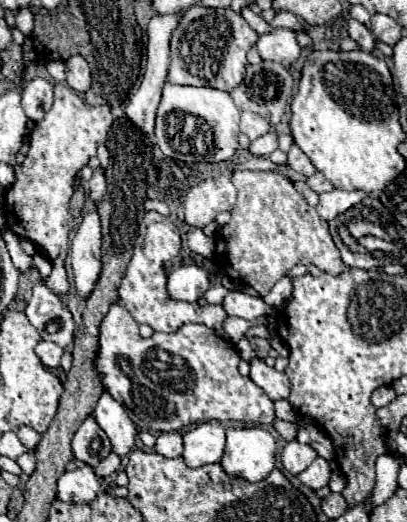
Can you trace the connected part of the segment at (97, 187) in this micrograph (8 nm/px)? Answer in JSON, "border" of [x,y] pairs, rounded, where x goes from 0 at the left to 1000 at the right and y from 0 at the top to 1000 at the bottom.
{"border":[[[251,322],[231,326],[231,337],[226,337],[226,345],[216,349],[216,360],[221,360],[216,379],[241,395],[241,391],[251,387],[256,372],[260,372],[260,341],[256,341],[256,326],[251,326]]]}

